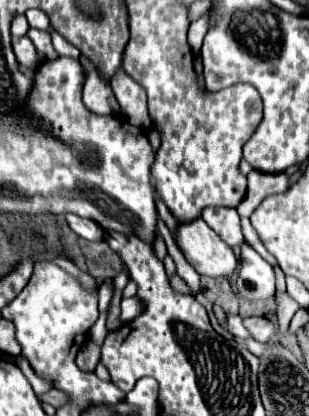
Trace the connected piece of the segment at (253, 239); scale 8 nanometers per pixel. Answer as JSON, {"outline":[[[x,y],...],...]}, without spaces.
{"outline":[[[241,218],[240,223],[245,241],[251,245],[272,266],[278,265],[276,259],[266,250],[262,244],[257,232],[252,227],[249,218]]]}

